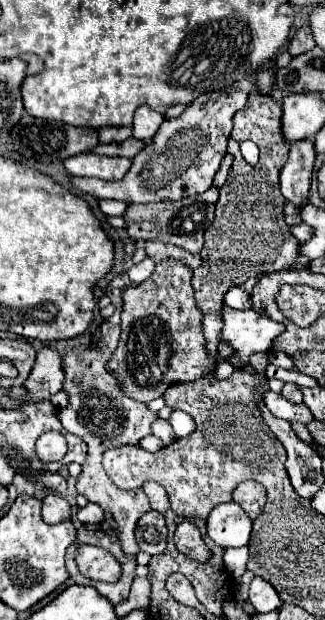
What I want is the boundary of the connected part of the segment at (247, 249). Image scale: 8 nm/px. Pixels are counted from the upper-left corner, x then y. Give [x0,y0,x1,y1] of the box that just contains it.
[191,91,301,361]

